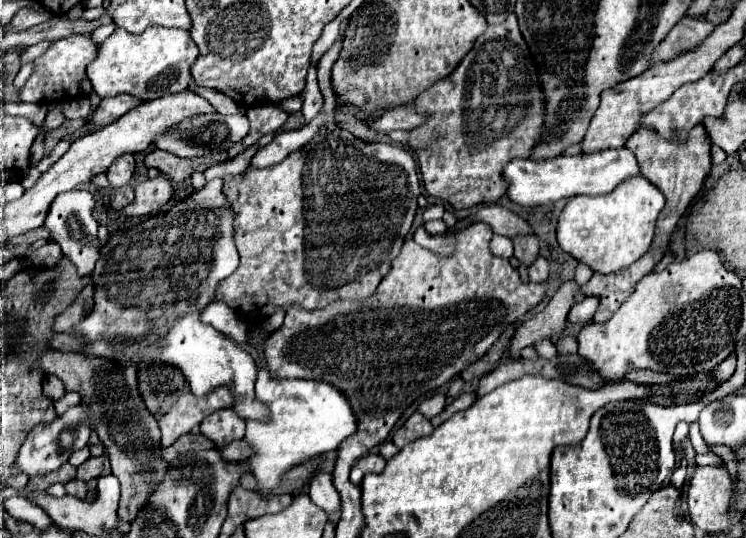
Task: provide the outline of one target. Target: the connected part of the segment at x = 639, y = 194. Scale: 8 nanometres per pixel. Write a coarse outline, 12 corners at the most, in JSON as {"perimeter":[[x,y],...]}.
{"perimeter":[[643,175],[569,199],[563,251],[613,273],[647,253],[663,193]]}

